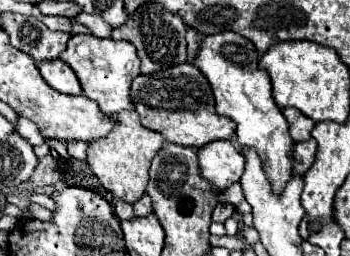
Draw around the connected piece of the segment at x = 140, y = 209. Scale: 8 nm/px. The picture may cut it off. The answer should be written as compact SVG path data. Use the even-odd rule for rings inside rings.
M143 195L139 201L135 201L135 203L133 203L133 211L135 211L135 215L139 215L139 217L149 215L149 213L151 213L151 199L149 199L149 195Z

